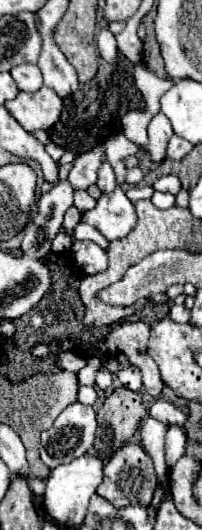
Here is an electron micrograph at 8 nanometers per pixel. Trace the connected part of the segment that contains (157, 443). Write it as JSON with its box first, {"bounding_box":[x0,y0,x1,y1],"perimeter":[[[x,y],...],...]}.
{"bounding_box":[140,416,166,486],"perimeter":[[[146,416],[142,426],[140,426],[140,446],[142,450],[152,458],[156,474],[158,474],[158,486],[166,484],[166,460],[164,460],[164,436],[166,436],[166,426],[152,416]]]}

